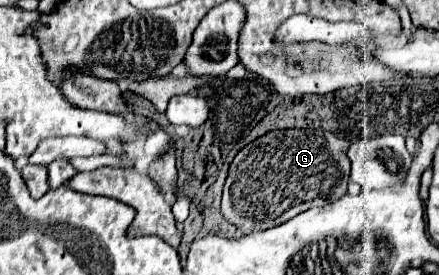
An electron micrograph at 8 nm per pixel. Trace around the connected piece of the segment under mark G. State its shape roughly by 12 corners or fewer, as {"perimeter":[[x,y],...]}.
{"perimeter":[[282,129],[230,165],[224,219],[242,235],[340,199],[348,141]]}

